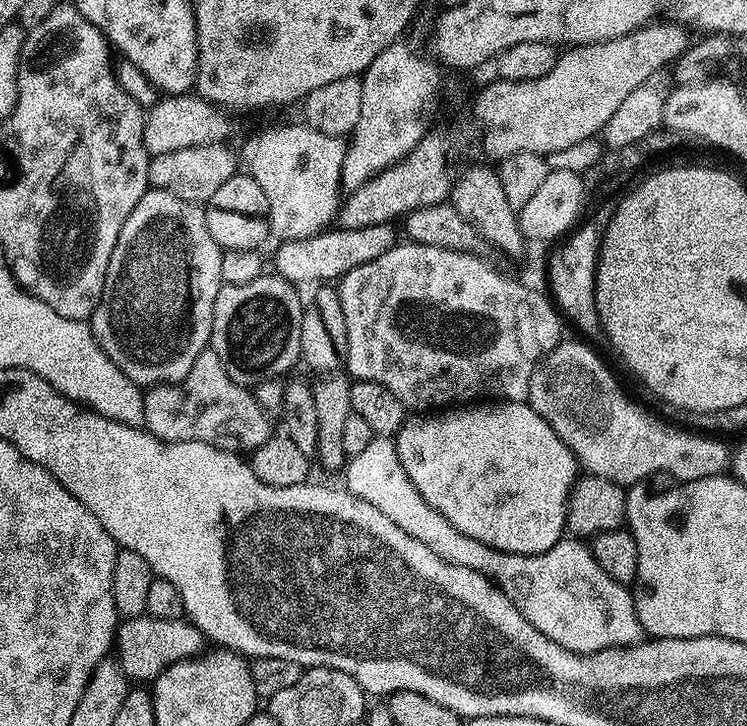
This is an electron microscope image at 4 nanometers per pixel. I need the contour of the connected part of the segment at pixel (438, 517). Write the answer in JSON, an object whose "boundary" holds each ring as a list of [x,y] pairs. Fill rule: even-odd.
{"boundary":[[[375,436],[370,446],[347,461],[342,475],[348,491],[386,514],[386,518],[390,518],[398,530],[406,530],[410,538],[426,542],[438,558],[488,577],[518,606],[522,618],[526,618],[534,630],[546,634],[546,638],[558,642],[558,646],[588,656],[598,650],[628,648],[641,643],[645,631],[638,622],[635,595],[629,585],[614,582],[614,578],[598,566],[591,547],[583,539],[561,538],[542,554],[523,556],[491,548],[462,534],[418,494],[414,482],[410,482],[406,470],[402,470],[396,441],[391,436]]]}

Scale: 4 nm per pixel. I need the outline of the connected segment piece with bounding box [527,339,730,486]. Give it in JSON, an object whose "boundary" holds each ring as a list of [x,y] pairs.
{"boundary":[[[565,339],[540,361],[532,375],[527,403],[566,442],[587,475],[631,486],[659,472],[673,476],[673,481],[683,482],[718,476],[729,467],[730,448],[723,444],[723,439],[685,430],[661,419],[620,389],[599,354],[587,348],[592,346],[576,340]]]}

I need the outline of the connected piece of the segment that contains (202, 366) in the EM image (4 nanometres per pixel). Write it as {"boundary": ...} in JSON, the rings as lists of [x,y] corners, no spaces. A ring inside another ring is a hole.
{"boundary":[[[211,346],[198,354],[198,362],[190,366],[190,374],[176,384],[157,384],[144,392],[144,428],[152,435],[165,442],[206,442],[206,446],[214,446],[218,450],[250,454],[268,437],[273,435],[274,428],[264,413],[264,408],[251,396],[249,389],[243,384],[235,384],[226,374],[226,366],[222,366],[222,358]]]}

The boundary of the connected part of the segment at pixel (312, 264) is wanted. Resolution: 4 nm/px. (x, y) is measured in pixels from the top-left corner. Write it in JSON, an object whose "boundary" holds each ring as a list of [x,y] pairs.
{"boundary":[[[379,223],[375,226],[358,228],[332,228],[310,237],[281,241],[274,254],[275,273],[297,286],[308,282],[322,284],[334,282],[357,266],[380,258],[398,242],[393,223]]]}

